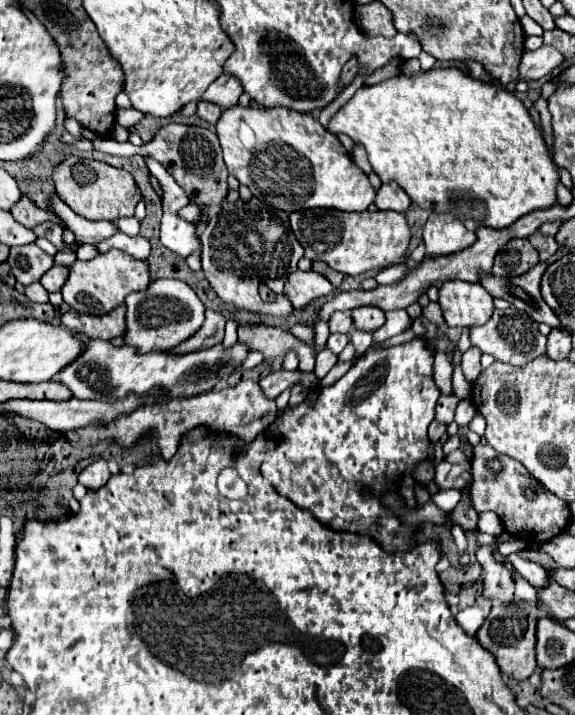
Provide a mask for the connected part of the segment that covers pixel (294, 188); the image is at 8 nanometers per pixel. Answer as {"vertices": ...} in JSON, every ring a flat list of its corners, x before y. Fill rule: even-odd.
{"vertices":[[236,106,222,112,216,134,228,172,248,186,252,196,288,214,306,208,360,212,376,196,368,176,354,164,342,142,334,134,328,134,312,114,288,108]]}

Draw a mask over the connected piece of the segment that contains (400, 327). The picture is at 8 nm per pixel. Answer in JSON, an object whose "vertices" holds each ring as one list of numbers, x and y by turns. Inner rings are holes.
{"vertices":[[392,310,392,312,386,312,386,322,380,330,374,330,372,336,374,336,374,342,380,344,392,336,398,336,402,332,408,330,408,326,412,324,410,316,406,310]]}

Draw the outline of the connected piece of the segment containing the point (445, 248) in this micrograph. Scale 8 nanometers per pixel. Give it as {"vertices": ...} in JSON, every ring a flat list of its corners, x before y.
{"vertices":[[432,214,424,226,424,244,428,258,440,258,466,250,476,242,476,234,466,230,454,216]]}

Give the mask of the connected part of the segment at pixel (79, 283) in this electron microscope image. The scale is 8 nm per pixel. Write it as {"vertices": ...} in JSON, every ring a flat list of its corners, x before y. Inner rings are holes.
{"vertices":[[120,250,104,252,88,262,76,260,68,270,70,272,68,272,68,280,62,288,62,296,64,296,64,302,72,310,82,312,82,314,108,314,112,308,120,306,128,294,140,292,140,290,148,288,148,284,150,284,146,262,134,260,132,256,128,256]]}

